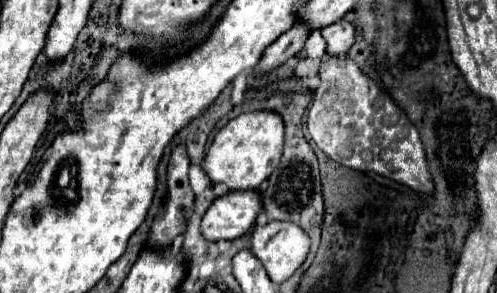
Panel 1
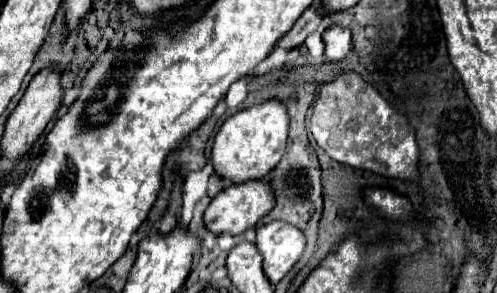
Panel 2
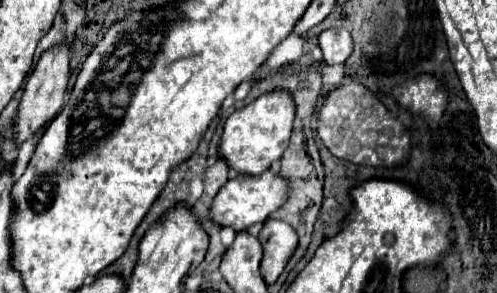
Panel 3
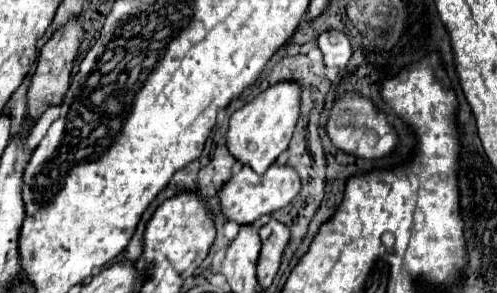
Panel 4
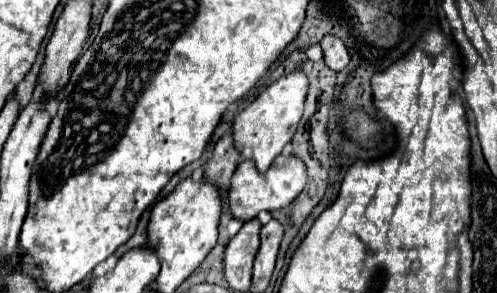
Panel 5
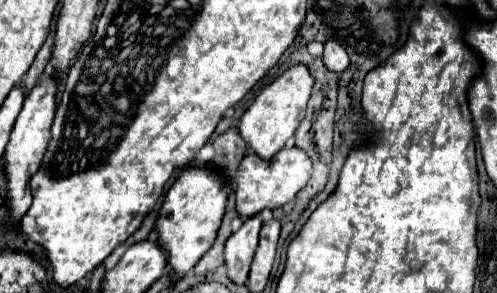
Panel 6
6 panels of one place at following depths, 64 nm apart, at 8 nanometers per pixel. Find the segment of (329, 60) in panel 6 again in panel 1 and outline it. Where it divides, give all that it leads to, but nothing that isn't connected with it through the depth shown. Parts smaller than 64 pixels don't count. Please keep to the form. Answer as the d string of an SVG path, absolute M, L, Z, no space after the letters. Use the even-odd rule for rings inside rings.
M340 20L322 28L322 36L326 40L326 54L328 56L344 56L350 46L354 44L354 26L348 20Z

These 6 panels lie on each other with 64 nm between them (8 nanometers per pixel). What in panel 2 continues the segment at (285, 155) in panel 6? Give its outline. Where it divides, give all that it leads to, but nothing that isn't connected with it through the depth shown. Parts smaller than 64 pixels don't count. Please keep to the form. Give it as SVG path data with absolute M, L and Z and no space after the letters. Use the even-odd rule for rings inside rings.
M246 180L244 184L230 184L228 188L224 188L206 208L204 222L216 234L230 232L238 236L246 228L256 226L270 210L272 210L272 184L264 180Z

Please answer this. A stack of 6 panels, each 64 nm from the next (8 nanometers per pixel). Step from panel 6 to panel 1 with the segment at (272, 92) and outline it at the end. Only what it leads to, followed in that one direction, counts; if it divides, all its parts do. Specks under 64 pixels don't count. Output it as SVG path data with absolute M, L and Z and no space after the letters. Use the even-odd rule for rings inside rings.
M254 110L232 118L216 136L202 162L204 172L214 184L226 184L228 190L258 188L276 168L284 146L284 122L276 112Z

